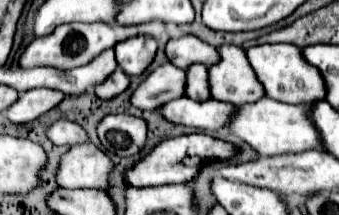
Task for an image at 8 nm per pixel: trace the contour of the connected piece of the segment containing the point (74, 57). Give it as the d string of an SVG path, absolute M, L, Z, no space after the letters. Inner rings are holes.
M148 21L144 25L110 25L110 23L72 23L72 25L60 25L52 35L34 39L26 51L20 55L20 67L38 67L38 65L50 65L58 69L74 69L80 65L86 65L90 59L94 59L104 49L114 47L118 41L124 41L134 35L152 35L158 41L158 47L164 47L168 41L168 31L162 21Z

